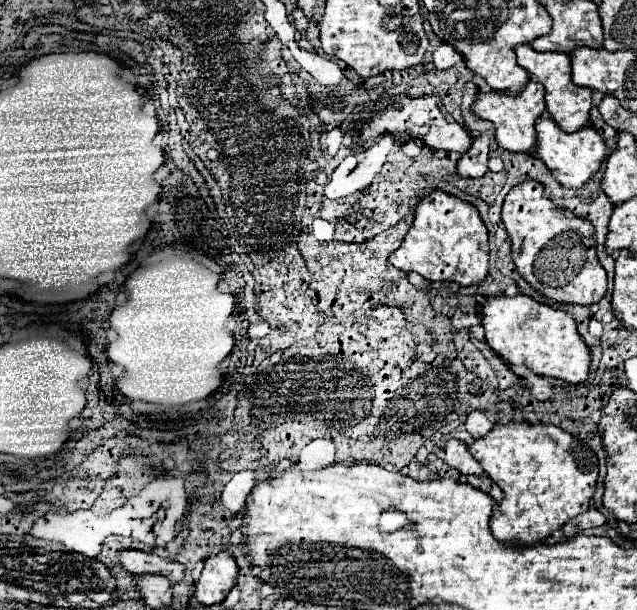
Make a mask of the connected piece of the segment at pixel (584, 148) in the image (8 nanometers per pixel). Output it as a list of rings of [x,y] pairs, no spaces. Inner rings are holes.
[[[543,116],[537,120],[537,154],[563,188],[581,188],[587,180],[593,178],[593,174],[607,158],[607,144],[601,134],[591,126],[567,134],[555,124],[555,120]]]

